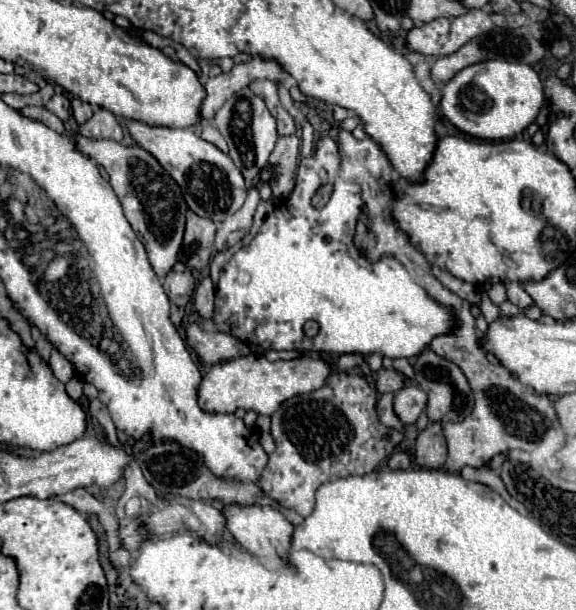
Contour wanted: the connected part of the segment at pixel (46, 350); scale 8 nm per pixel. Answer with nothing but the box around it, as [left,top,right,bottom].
[32,325,52,361]

